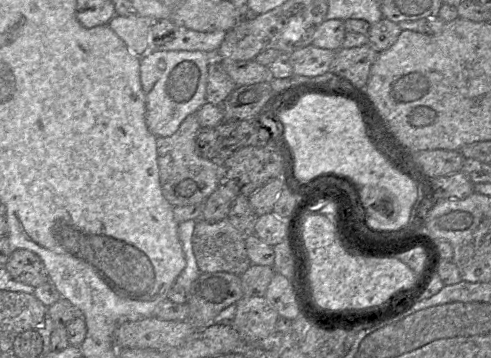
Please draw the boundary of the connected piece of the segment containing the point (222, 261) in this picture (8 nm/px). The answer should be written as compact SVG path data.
M226 217L219 221L196 221L192 234L193 253L201 273L230 272L244 273L251 265L246 252L246 235L238 231Z

